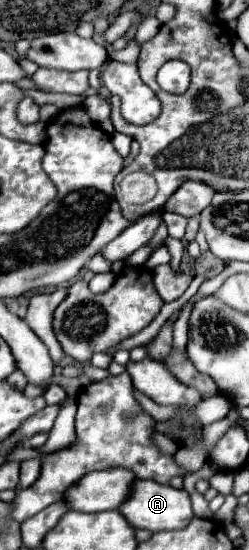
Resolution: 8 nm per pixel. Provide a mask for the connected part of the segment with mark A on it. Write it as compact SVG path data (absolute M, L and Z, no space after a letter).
M150 480L134 482L132 494L126 500L126 506L120 506L120 512L134 528L146 528L150 532L182 530L190 524L190 518L194 516L190 494L186 490L178 490L178 488L172 488L170 484L158 484Z

